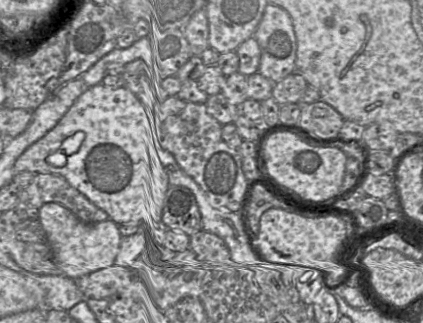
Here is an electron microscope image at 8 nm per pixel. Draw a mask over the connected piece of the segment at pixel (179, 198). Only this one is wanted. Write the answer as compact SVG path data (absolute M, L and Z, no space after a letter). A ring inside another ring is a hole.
M169 186L161 221L168 230L181 231L189 236L202 231L201 215L193 192L186 187Z

